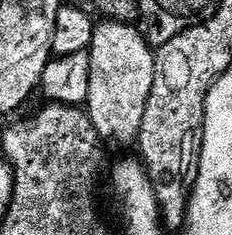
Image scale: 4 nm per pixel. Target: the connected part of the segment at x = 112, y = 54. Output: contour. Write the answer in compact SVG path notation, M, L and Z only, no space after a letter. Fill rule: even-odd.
M116 17L106 18L93 28L93 40L89 43L90 91L87 102L89 119L102 140L114 139L117 143L138 142L143 113L147 109L147 97L151 97L151 85L155 85L157 56L148 38L141 35L129 21Z

